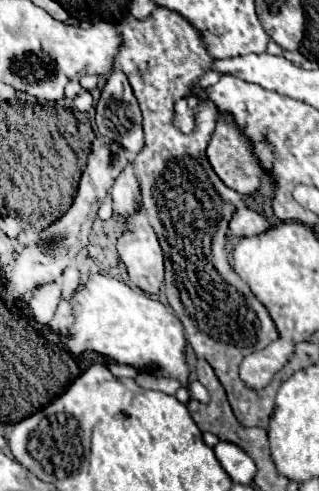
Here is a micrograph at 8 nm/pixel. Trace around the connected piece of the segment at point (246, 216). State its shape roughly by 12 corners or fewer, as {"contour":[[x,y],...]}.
{"contour":[[237,210],[229,222],[231,236],[261,234],[271,224],[257,212]]}

